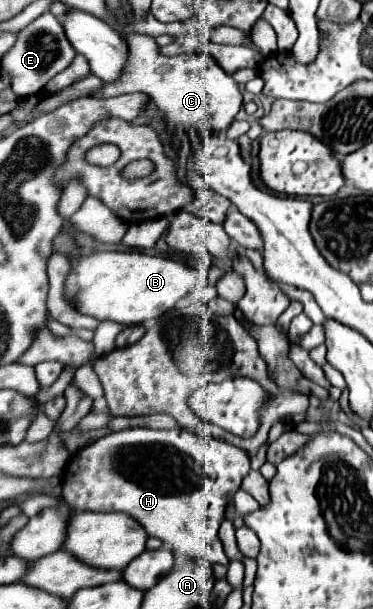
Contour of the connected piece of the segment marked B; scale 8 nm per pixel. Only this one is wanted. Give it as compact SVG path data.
M97 252L77 258L77 268L73 260L73 270L65 284L65 296L83 314L133 326L163 316L177 300L205 284L207 274L171 258L149 256L143 252Z

